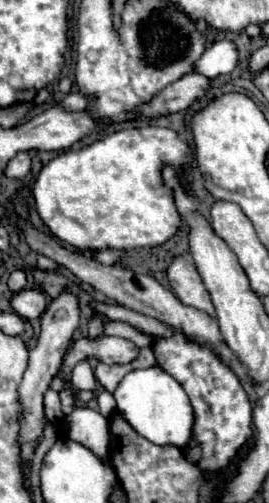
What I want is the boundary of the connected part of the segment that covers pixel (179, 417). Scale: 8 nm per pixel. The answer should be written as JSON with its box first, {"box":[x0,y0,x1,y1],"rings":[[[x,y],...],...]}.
{"box":[113,366,195,448],"rings":[[[159,366],[131,370],[121,380],[113,396],[117,400],[117,412],[123,414],[123,418],[149,442],[159,446],[173,444],[179,448],[185,448],[185,444],[189,444],[193,418],[195,418],[193,406],[181,384],[177,384],[177,380],[173,380],[173,376],[169,376]]]}

